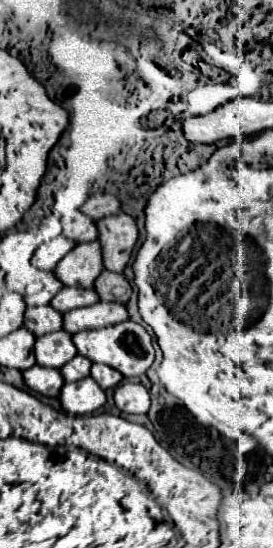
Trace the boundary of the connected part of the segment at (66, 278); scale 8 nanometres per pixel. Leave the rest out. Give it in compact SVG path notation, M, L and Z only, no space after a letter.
M100 242L76 244L54 268L54 276L64 286L72 288L92 288L94 280L104 270Z

